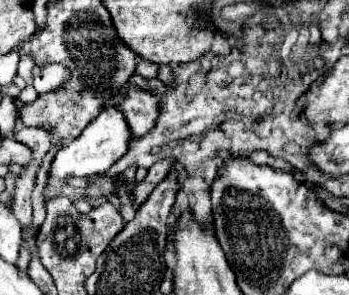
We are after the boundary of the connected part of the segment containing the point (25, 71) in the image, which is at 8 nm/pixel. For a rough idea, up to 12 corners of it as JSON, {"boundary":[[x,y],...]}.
{"boundary":[[21,56],[17,74],[27,86],[33,84],[33,58]]}

